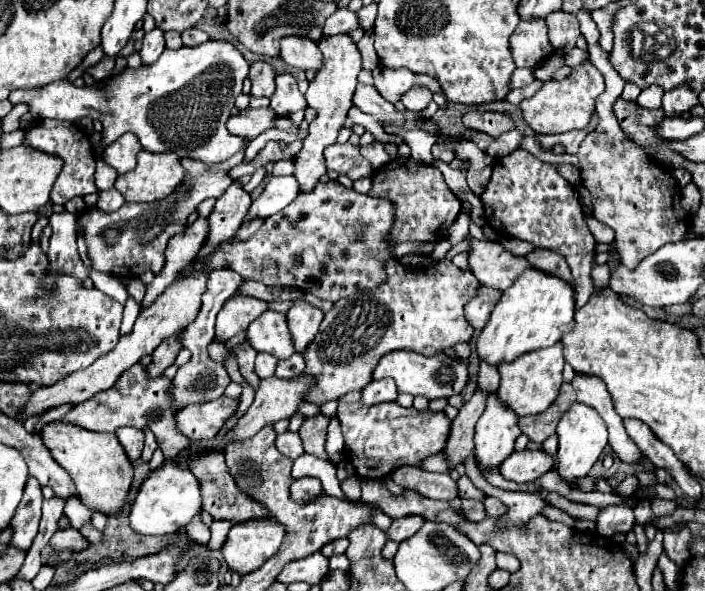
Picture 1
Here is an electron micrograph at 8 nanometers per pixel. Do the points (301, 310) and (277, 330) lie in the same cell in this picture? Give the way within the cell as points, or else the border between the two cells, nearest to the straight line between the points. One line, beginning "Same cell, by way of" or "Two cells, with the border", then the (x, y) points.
Two cells, with the border (286, 314), (287, 325), (290, 329), (291, 337), (293, 338), (295, 349), (297, 351)

